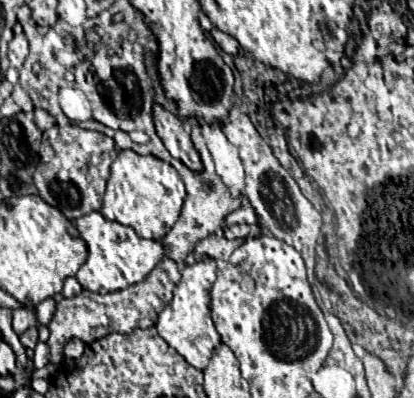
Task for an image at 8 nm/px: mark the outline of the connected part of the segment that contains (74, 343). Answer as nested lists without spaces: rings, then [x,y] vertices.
[[[69,340],[65,344],[65,358],[79,358],[83,354],[85,344],[81,340]]]

